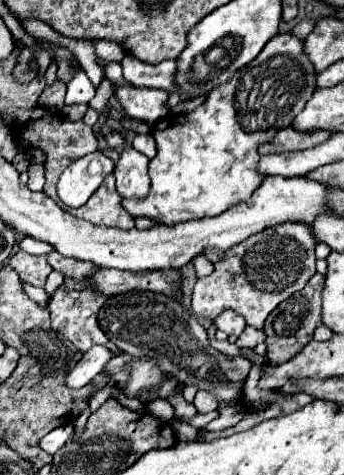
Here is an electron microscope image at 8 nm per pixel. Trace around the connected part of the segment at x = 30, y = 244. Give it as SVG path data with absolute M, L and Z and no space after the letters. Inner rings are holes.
M25 237L25 239L19 243L19 247L21 247L23 251L31 253L31 255L47 255L47 253L53 251L52 245L43 241L37 241L37 239L32 237Z

